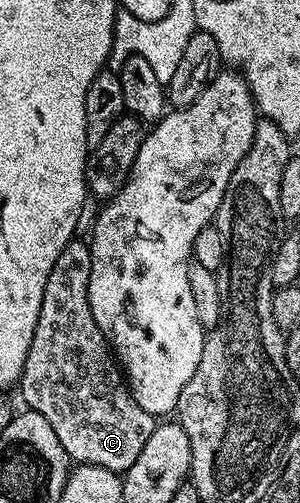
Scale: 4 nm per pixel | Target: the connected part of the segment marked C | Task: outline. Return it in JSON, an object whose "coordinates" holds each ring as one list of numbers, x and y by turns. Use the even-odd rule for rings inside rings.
{"coordinates":[[70,239,66,243,66,247,62,247,62,255,58,255,58,259,54,259,54,267,50,267,50,275,46,279,46,291,42,291,42,307,38,311,38,323,34,327,34,339,30,339,30,351,26,351,26,363,22,367,18,390,20,389,21,395,24,396,25,402,23,404,29,409,38,411,38,415,45,417,50,422,50,427,54,427,58,440,62,442,62,447,66,447,66,455,69,459,81,465,106,467,117,475,123,475,128,472,128,468,134,463,134,459,138,459,142,447,146,447,146,439,150,439,150,435,156,430,158,421,153,414,142,411,142,407,138,407,138,403,132,397,132,390,128,388,127,384,122,383,122,370,109,346,108,340,102,335,100,322,94,319,94,315,90,311,89,287,89,242,84,239]]}

